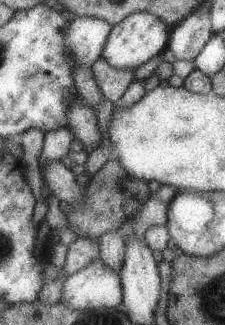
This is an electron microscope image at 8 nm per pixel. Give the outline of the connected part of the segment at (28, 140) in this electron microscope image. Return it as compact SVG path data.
M28 129L25 133L16 136L16 143L22 145L24 154L21 157L22 162L25 164L26 179L36 199L36 202L41 202L42 187L44 180L40 170L39 156L42 154L44 145L45 133L38 129Z

